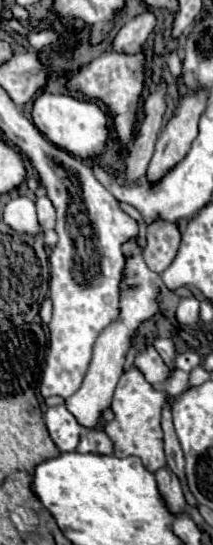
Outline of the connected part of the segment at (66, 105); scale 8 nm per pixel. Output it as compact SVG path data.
M43 92L33 102L31 118L33 118L33 124L43 132L43 136L49 142L71 152L73 156L93 160L97 154L101 154L107 148L107 138L109 138L107 120L109 120L109 116L95 102L83 102L73 96Z

